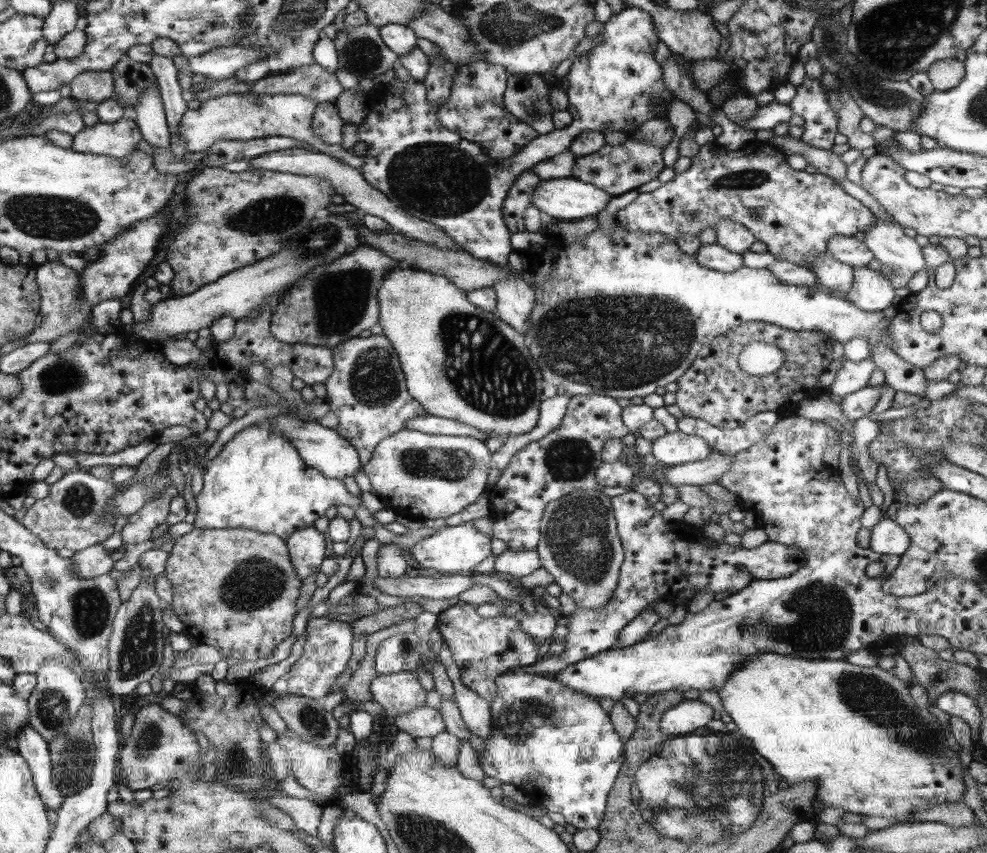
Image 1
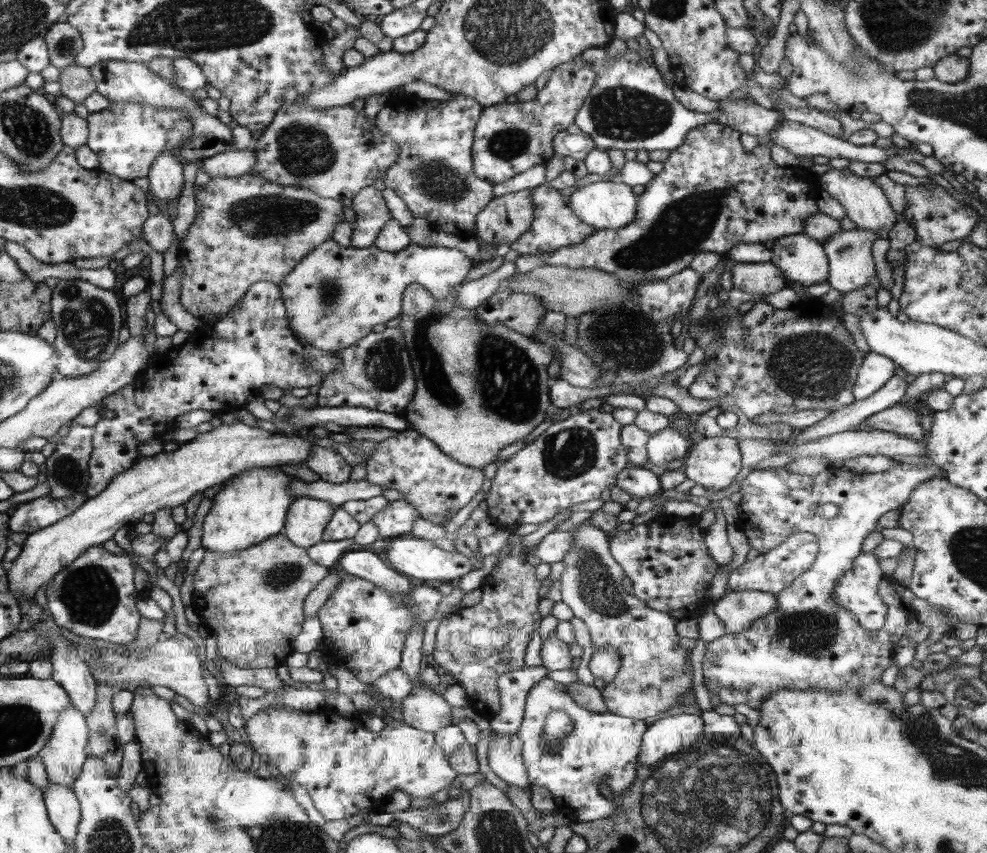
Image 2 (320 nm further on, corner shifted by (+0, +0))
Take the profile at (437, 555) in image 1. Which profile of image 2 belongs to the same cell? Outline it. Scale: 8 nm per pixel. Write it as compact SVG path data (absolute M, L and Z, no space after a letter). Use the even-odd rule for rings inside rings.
M409 536L392 539L386 546L386 558L390 562L390 568L404 574L415 583L450 582L455 578L461 578L472 570L471 560L458 551L445 552L435 546L434 542Z

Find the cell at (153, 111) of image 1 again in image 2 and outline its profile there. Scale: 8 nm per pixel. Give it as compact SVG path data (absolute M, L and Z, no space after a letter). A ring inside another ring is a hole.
M163 152L157 157L153 164L151 172L148 173L149 191L161 206L166 200L168 204L172 204L172 200L176 200L180 194L180 188L184 184L184 176L182 176L182 164L178 162L171 152Z

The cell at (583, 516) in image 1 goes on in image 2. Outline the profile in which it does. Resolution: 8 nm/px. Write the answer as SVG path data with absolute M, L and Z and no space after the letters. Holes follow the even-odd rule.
M590 521L582 522L582 527L578 526L576 533L572 535L572 549L562 561L565 565L564 573L559 579L562 583L562 602L572 610L574 617L587 624L594 648L615 648L620 657L616 678L601 689L607 711L644 721L679 704L681 696L693 689L692 666L687 661L687 650L678 643L679 636L675 627L677 620L668 614L652 610L642 600L626 592L622 587L625 572L611 555L608 536Z

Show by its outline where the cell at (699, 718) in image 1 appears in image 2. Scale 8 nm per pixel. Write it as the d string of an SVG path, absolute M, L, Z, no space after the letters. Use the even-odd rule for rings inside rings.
M684 713L653 722L643 734L637 762L650 766L682 748L692 748L703 737L704 725L700 715Z

